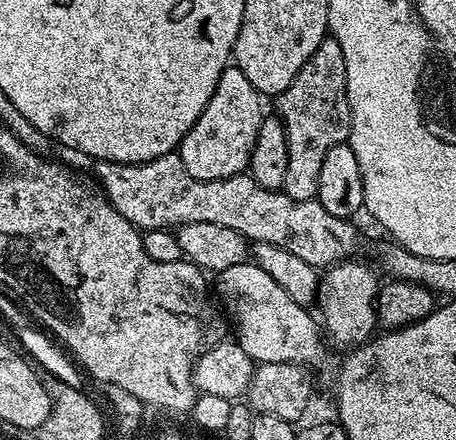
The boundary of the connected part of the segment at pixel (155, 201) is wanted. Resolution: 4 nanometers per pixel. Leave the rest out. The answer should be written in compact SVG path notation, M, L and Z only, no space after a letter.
M176 152L163 155L159 159L151 159L147 163L115 163L114 161L96 162L97 181L100 192L123 215L123 219L131 222L134 229L172 230L178 225L187 223L219 223L219 227L231 227L231 231L239 231L250 242L275 243L275 247L283 247L283 251L291 251L303 263L311 263L319 271L339 261L348 261L357 249L357 229L352 220L331 215L316 199L300 201L291 199L284 191L264 189L248 175L228 177L222 181L200 181L195 179L183 167L183 159Z

